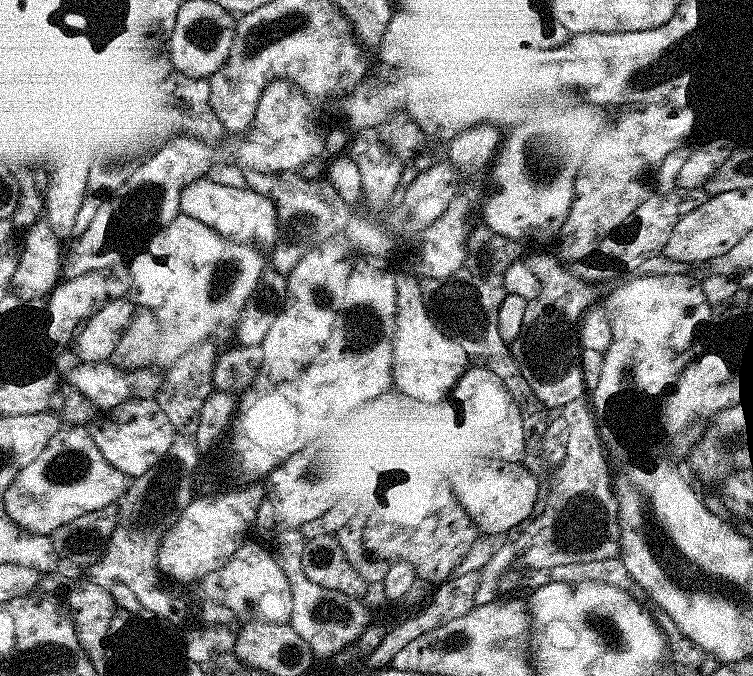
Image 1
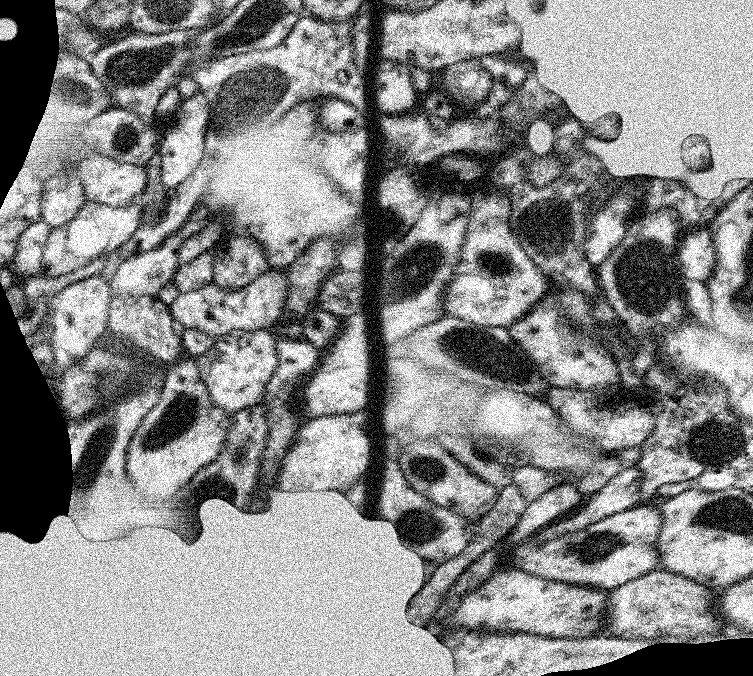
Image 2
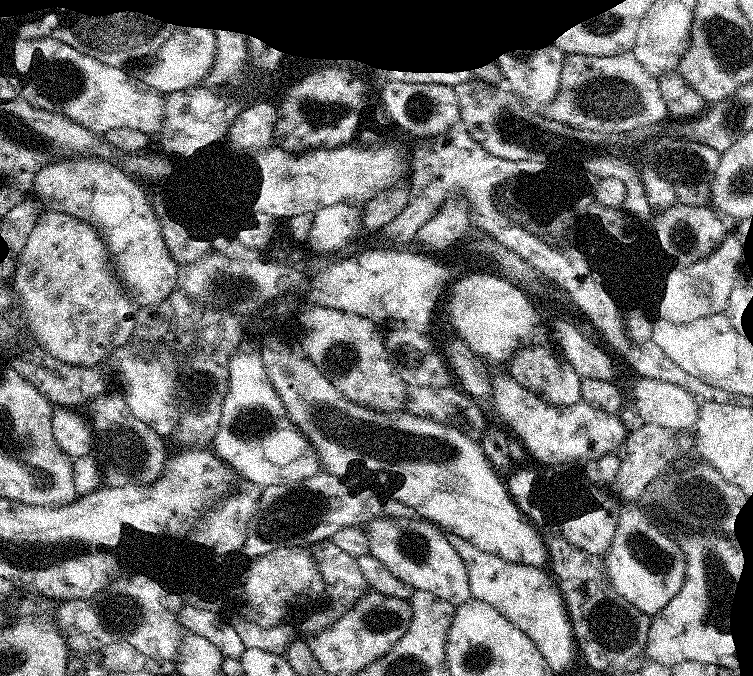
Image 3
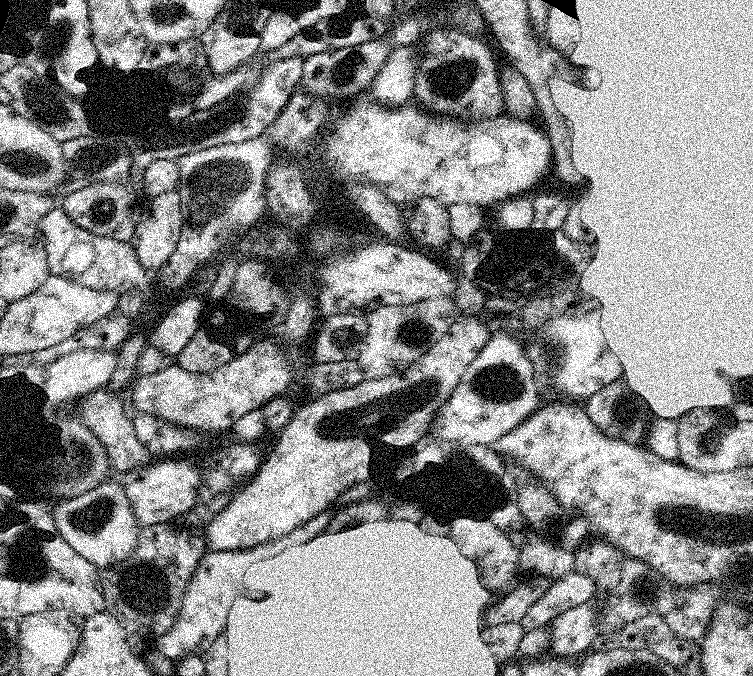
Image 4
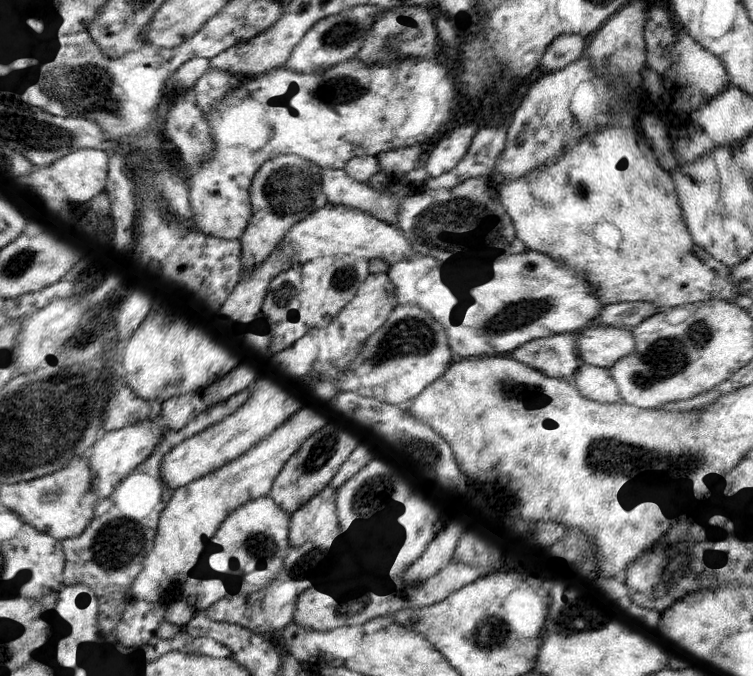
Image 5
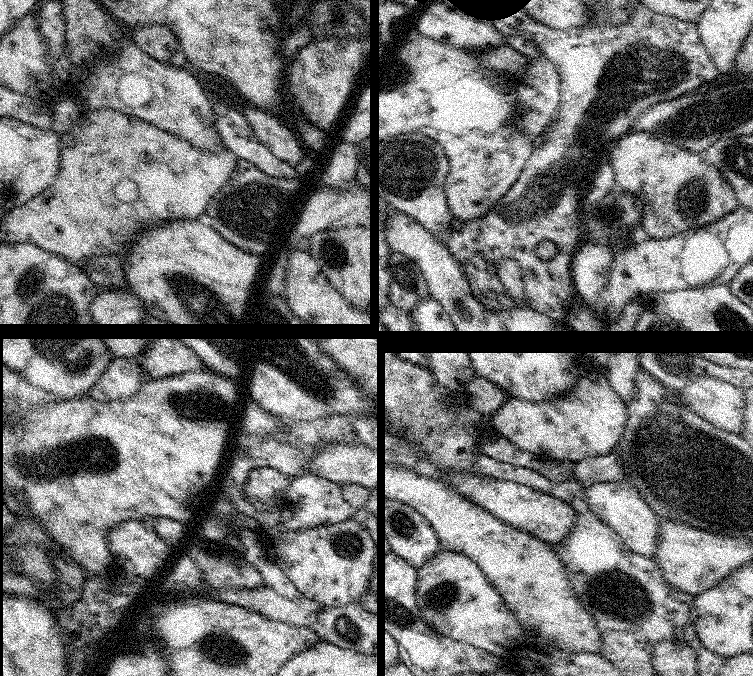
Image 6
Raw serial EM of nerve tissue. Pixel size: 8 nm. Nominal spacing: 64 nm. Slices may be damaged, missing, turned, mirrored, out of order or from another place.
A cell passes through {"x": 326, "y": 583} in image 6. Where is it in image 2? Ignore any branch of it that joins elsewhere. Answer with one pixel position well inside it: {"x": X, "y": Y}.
{"x": 431, "y": 469}

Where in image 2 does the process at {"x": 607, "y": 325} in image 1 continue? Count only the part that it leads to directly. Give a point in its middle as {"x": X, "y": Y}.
{"x": 698, "y": 257}

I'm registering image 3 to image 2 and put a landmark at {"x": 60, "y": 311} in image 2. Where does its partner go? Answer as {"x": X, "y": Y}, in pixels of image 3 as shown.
{"x": 744, "y": 432}

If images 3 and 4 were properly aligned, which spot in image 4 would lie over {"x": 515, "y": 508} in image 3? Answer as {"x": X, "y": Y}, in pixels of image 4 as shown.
{"x": 252, "y": 488}

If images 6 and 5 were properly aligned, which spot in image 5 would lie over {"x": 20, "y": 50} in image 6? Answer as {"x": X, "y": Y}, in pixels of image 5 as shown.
{"x": 684, "y": 56}

